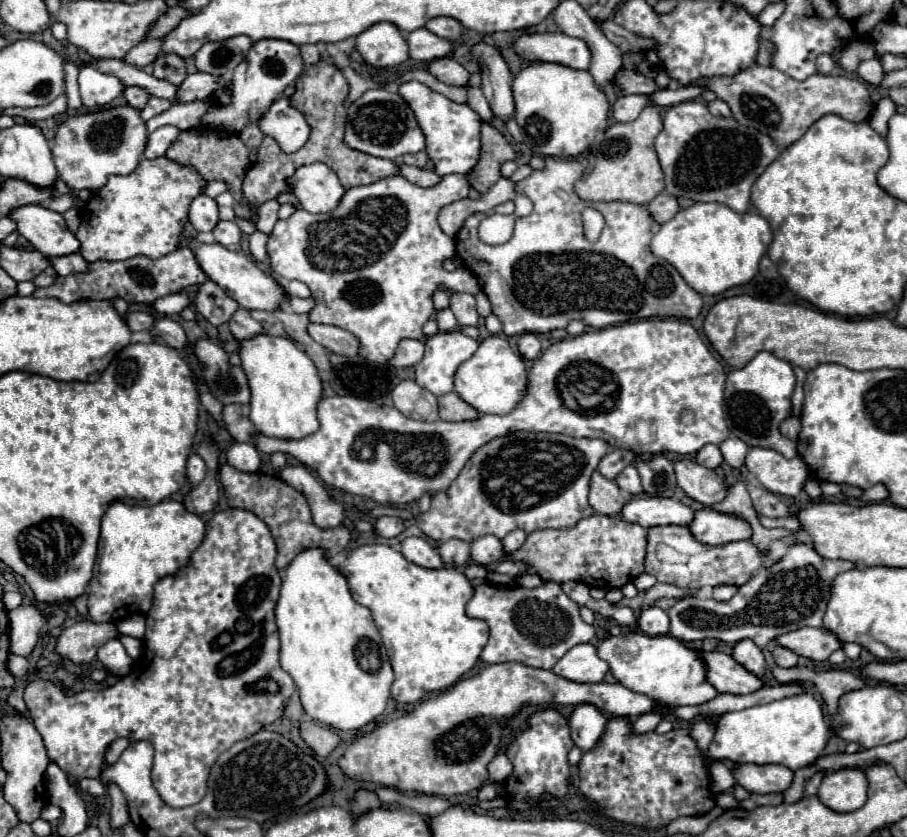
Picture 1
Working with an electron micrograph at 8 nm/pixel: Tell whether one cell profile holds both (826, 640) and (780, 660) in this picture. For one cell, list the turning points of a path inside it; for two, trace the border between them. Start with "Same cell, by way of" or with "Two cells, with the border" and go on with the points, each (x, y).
Two cells, with the border (776, 643), (792, 650), (800, 657)

